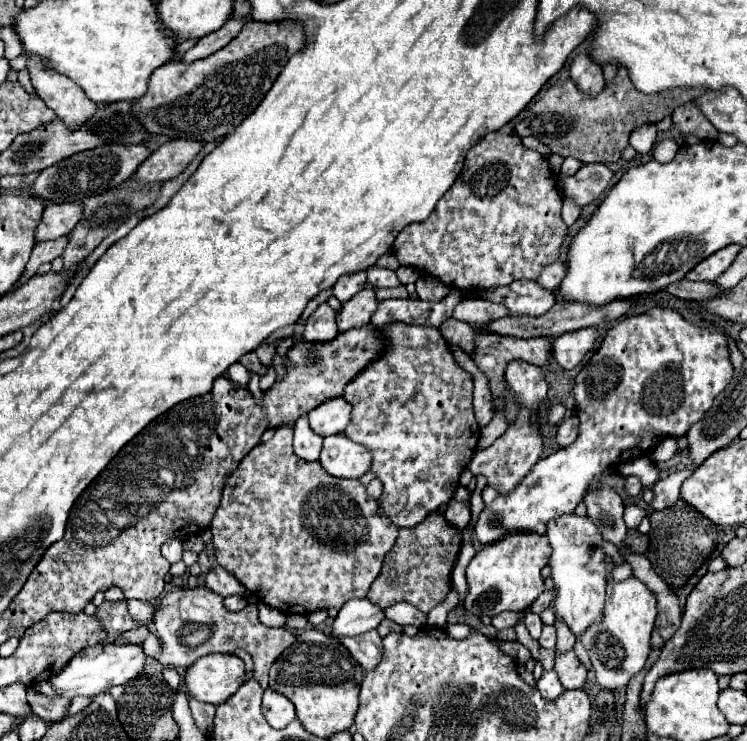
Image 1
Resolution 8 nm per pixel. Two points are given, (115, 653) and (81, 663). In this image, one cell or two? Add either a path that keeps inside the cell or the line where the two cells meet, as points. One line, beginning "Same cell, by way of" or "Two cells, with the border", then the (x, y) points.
Same cell, by way of (82, 664)

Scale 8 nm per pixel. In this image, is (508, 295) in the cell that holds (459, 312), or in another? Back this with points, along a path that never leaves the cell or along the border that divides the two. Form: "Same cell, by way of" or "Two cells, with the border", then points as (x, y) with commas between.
Two cells, with the border (479, 297), (482, 300), (487, 300), (488, 302), (493, 302), (494, 304), (504, 305), (507, 308), (507, 315)

